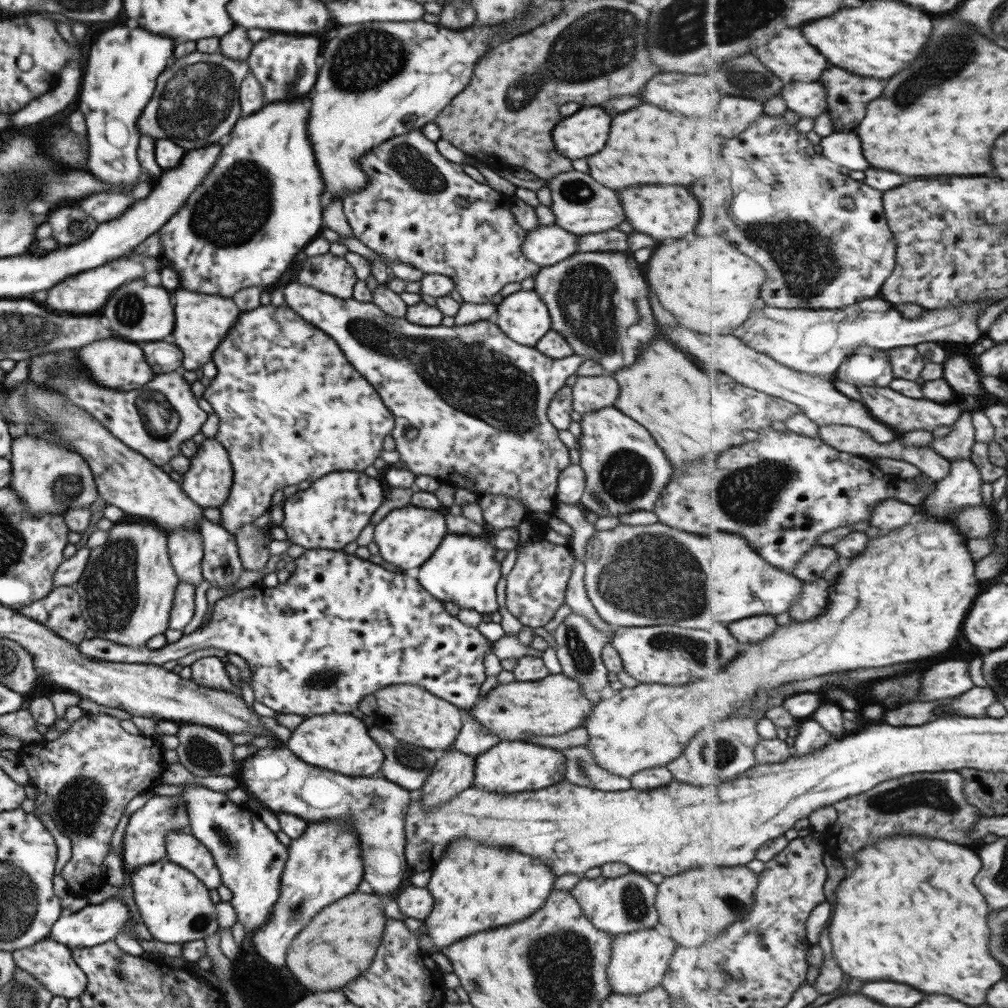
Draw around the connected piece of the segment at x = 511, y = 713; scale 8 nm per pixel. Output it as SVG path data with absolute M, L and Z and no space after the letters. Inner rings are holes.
M549 674L546 678L535 682L512 682L506 685L497 685L485 695L481 696L480 704L471 708L471 714L475 720L484 725L488 731L496 733L496 736L502 737L506 741L522 741L524 736L556 736L564 734L572 728L578 728L585 724L585 719L589 717L597 704L582 693L581 685L572 678L564 674Z

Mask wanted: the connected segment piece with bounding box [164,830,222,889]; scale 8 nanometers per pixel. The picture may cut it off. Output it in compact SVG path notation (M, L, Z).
M168 831L166 837L166 859L188 869L209 889L218 888L221 876L212 853L192 833Z

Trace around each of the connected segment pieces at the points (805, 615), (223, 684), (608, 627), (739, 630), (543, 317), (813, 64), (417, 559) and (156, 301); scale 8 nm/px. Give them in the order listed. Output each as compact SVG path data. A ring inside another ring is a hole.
M830 581L805 582L802 596L790 608L790 613L795 620L800 622L812 622L826 614L830 606Z
M216 656L202 658L194 662L191 680L200 687L212 688L215 690L232 692L236 696L241 696L241 686L236 686L226 672L225 663Z
M575 560L565 592L565 603L570 606L571 612L574 612L574 614L578 613L580 616L586 616L594 624L594 628L598 628L606 636L612 637L616 626L606 623L596 612L596 607L590 602L585 589L584 575L585 564Z
M762 615L737 620L728 624L732 633L740 636L740 642L748 642L748 644L758 644L768 640L770 636L776 634L776 628L780 628L777 617L774 615Z
M520 289L497 306L497 325L518 344L534 347L551 329L548 308L534 290Z
M788 30L774 42L760 46L754 54L787 83L818 82L830 68L830 60L802 30Z
M406 506L392 510L375 525L374 542L378 545L383 560L406 571L410 568L420 568L440 546L448 533L447 530L446 520L440 512Z
M134 279L116 289L104 306L104 318L108 318L110 328L128 340L170 339L174 330L174 308L170 304L170 294L160 286L150 286L144 279Z

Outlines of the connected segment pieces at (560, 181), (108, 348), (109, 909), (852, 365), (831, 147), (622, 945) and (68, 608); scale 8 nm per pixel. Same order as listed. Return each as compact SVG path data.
M564 172L550 180L548 186L552 191L552 206L550 208L556 214L556 226L560 226L574 235L606 232L626 220L624 210L618 200L618 194L610 188L596 184L588 174Z
M112 338L98 340L98 342L84 346L80 350L80 358L90 366L98 384L104 384L108 388L118 389L119 391L140 388L140 386L148 384L157 375L154 369L150 368L148 361L144 360L144 352L142 352L140 346L130 344L130 342L122 342L122 340L116 340L116 338L114 340Z
M113 896L108 900L91 905L86 903L82 905L77 912L65 911L58 917L58 920L54 922L54 925L50 928L49 938L54 942L60 942L64 946L68 946L70 949L86 948L96 946L98 944L104 944L105 942L112 941L116 938L116 934L120 932L122 926L133 917L130 908L122 902L122 898Z
M867 349L854 352L837 372L842 381L856 385L890 387L897 379L889 351Z
M850 131L834 132L832 136L822 138L820 150L838 165L850 170L862 170L866 174L872 169L872 164L862 146L864 144L856 131L854 134L850 134Z
M660 924L652 929L638 930L615 935L611 944L611 959L608 964L608 984L614 994L640 995L658 986L668 972L668 965L677 948L669 932Z
M75 586L54 587L48 596L18 610L22 616L44 624L54 634L78 648L85 639L86 622L80 610L80 596Z

